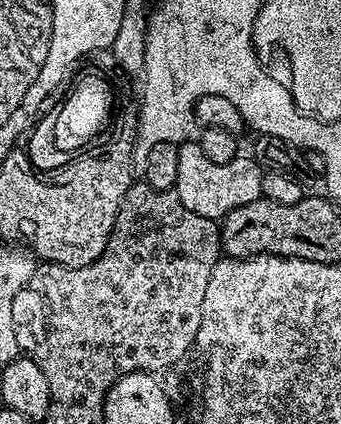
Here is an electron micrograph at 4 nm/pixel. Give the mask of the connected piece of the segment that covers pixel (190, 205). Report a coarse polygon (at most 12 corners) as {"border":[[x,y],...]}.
{"border":[[179,146],[174,192],[184,209],[215,221],[263,198],[252,157],[208,161]]}

